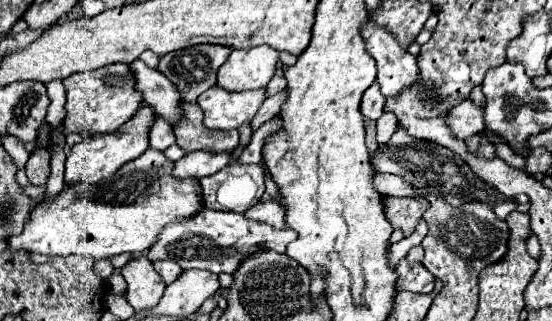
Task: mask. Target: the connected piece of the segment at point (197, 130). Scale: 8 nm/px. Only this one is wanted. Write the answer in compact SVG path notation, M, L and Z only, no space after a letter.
M180 102L182 118L172 126L172 132L176 136L176 144L184 152L232 152L238 146L238 132L220 132L220 130L208 130L204 128L200 120L200 106L190 102Z

